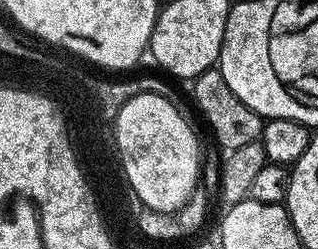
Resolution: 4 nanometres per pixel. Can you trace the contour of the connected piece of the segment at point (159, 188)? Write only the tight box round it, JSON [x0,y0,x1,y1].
[113,94,200,213]

